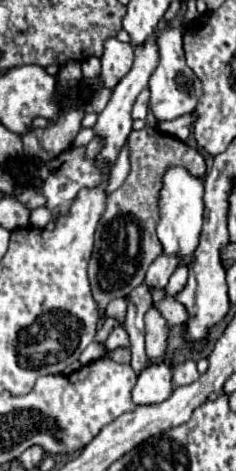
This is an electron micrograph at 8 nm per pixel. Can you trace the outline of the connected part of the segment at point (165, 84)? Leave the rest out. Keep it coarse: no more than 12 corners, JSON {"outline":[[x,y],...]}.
{"outline":[[183,32],[157,36],[159,64],[149,78],[157,120],[189,114],[201,82],[185,64]]}

